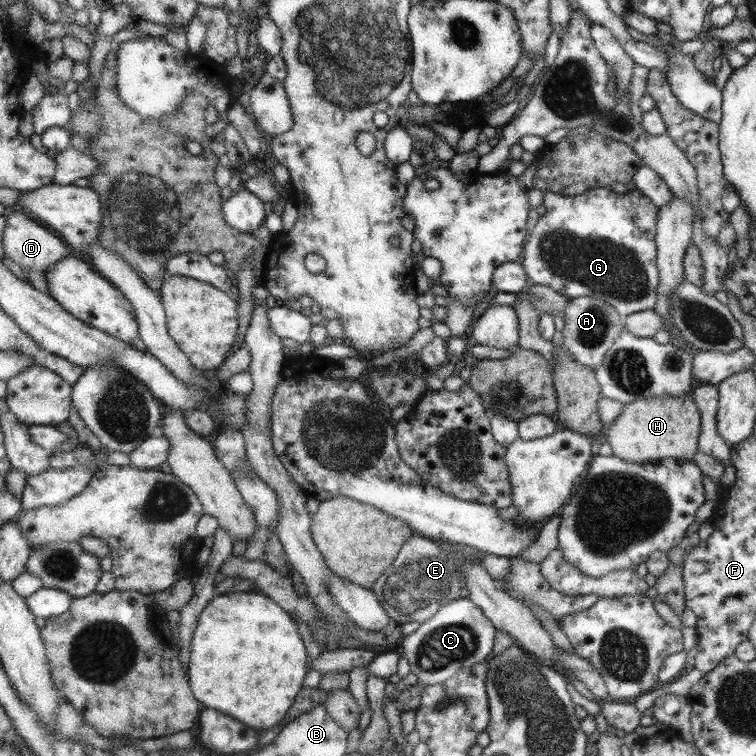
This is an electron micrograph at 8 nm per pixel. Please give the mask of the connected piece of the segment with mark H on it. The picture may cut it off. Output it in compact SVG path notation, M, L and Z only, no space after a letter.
M692 394L680 397L669 395L647 397L625 403L620 413L606 430L606 442L613 455L633 463L658 463L667 458L692 461L697 453L700 433L700 412Z

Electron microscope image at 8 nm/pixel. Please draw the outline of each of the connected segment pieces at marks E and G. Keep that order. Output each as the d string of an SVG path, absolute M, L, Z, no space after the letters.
M414 534L404 542L395 560L370 590L391 621L398 622L399 625L404 622L417 622L420 625L429 620L441 606L459 598L461 580L461 572L451 553L439 542Z
M605 187L591 188L572 196L545 192L542 205L545 207L544 215L538 217L528 240L524 242L524 253L519 260L528 280L553 287L569 299L581 296L599 298L615 308L621 318L656 306L659 274L655 236L659 208L650 199L636 189L620 194Z

